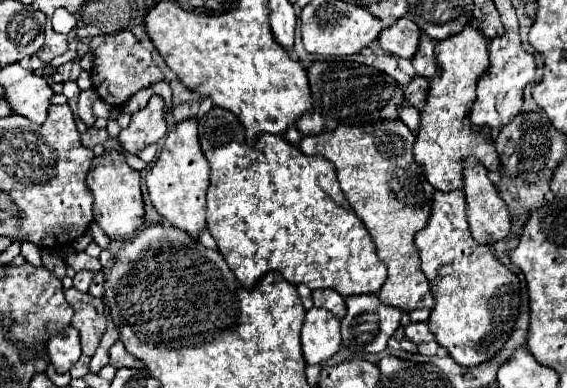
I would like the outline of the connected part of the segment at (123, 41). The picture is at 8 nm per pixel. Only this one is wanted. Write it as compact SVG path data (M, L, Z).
M121 31L119 35L99 35L91 41L91 51L95 55L95 63L91 69L91 81L97 89L99 97L113 107L119 107L125 103L131 95L135 95L139 89L149 87L155 81L165 79L163 73L157 69L157 65L151 59L151 53L141 45L141 41L131 31Z

